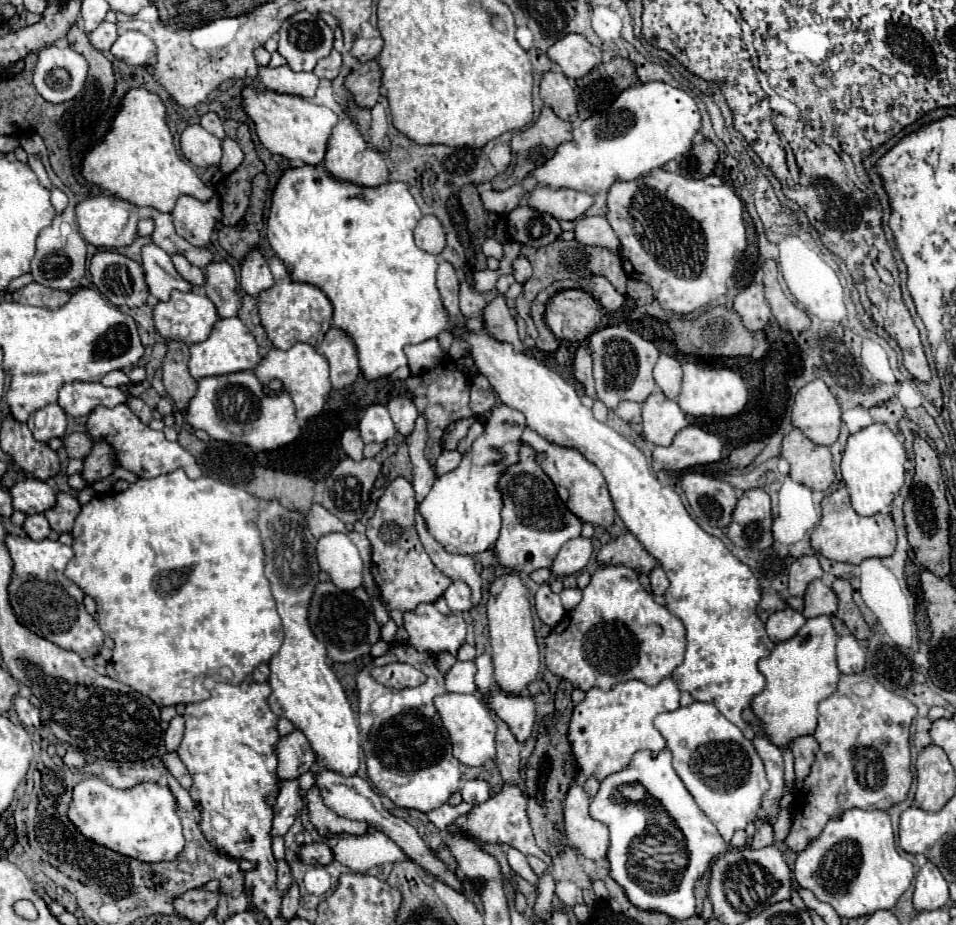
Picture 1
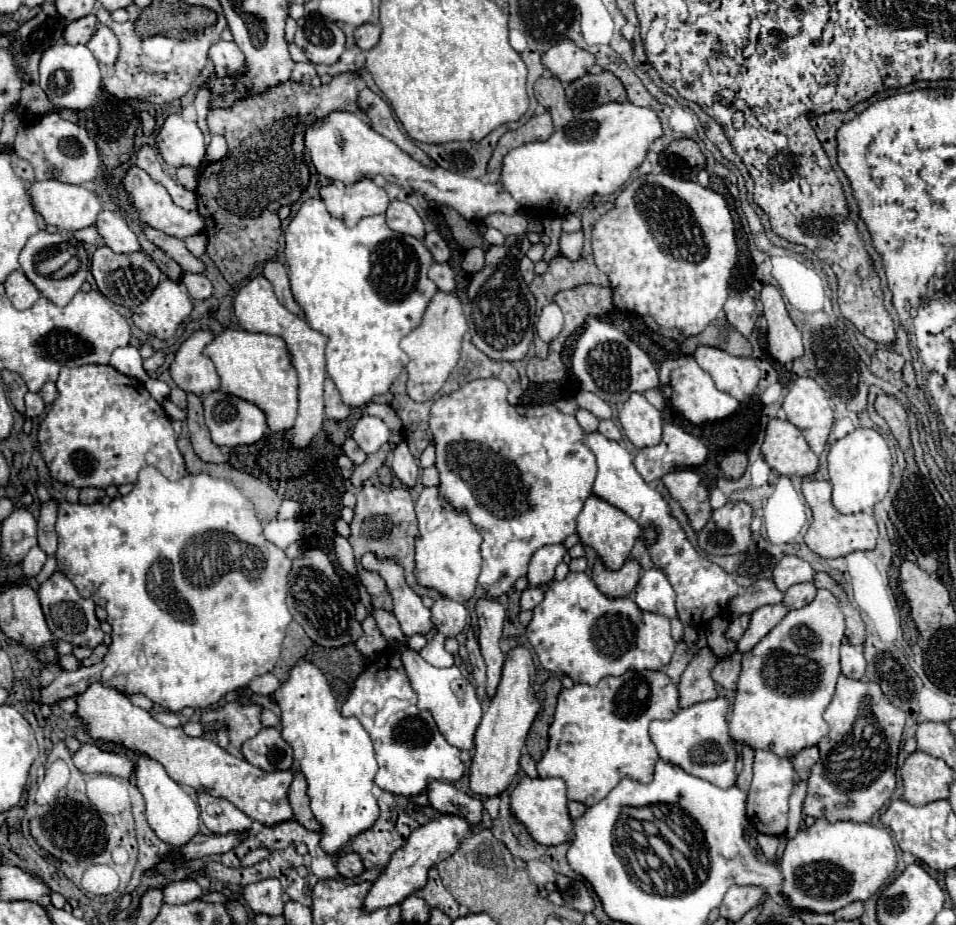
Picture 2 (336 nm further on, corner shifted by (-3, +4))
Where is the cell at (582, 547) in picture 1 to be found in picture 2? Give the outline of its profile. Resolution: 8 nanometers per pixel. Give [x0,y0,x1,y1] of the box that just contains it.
[527,545,567,587]

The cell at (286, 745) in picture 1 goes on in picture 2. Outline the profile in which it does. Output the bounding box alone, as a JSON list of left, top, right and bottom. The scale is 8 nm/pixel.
[241,727,293,773]

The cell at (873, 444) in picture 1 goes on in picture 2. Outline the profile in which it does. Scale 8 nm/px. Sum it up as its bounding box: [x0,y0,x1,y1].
[827,429,891,513]

